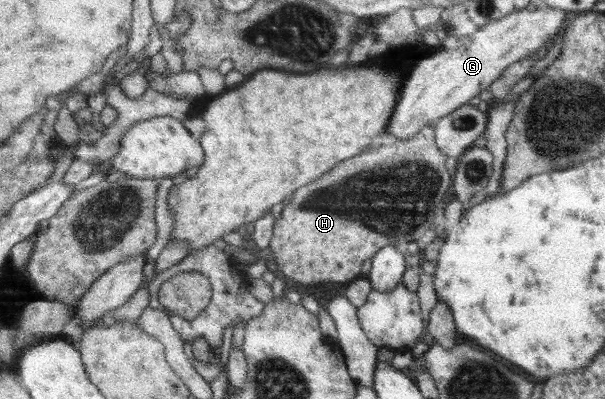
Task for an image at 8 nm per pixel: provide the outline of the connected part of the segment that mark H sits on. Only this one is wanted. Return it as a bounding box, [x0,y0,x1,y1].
[269,125,449,286]

